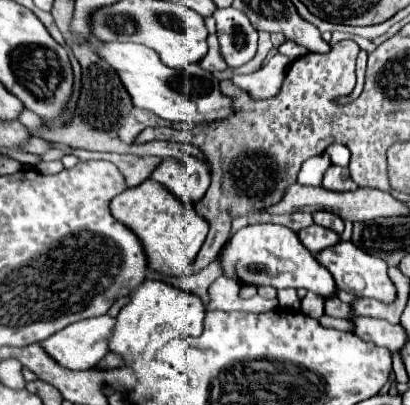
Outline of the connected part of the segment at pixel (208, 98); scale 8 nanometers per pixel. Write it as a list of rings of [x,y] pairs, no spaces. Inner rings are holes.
[[[101,41],[95,47],[95,53],[115,69],[123,87],[131,95],[133,105],[139,109],[147,109],[161,119],[199,125],[225,119],[233,113],[231,99],[223,97],[219,91],[219,81],[211,73],[203,71],[199,65],[191,65],[189,69],[171,69],[163,65],[163,61],[159,61],[159,55],[153,49],[147,49],[139,43]]]

